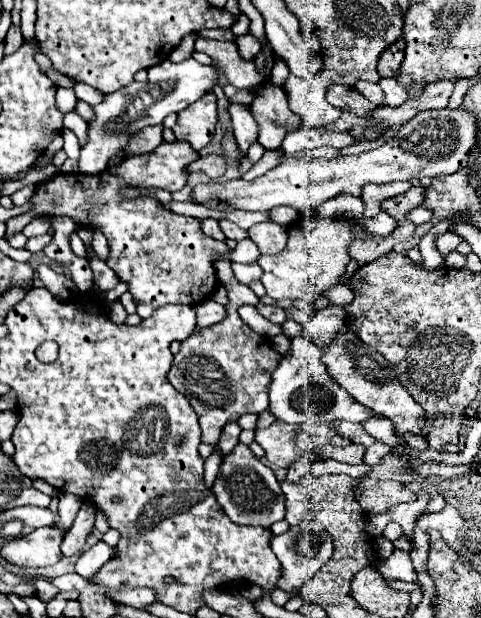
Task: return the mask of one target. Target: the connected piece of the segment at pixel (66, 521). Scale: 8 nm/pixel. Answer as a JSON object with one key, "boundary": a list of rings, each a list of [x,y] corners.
{"boundary":[[[59,492],[59,528],[65,528],[65,532],[69,530],[69,526],[75,520],[75,514],[79,510],[79,506],[83,504],[83,500],[75,494],[69,492]]]}

